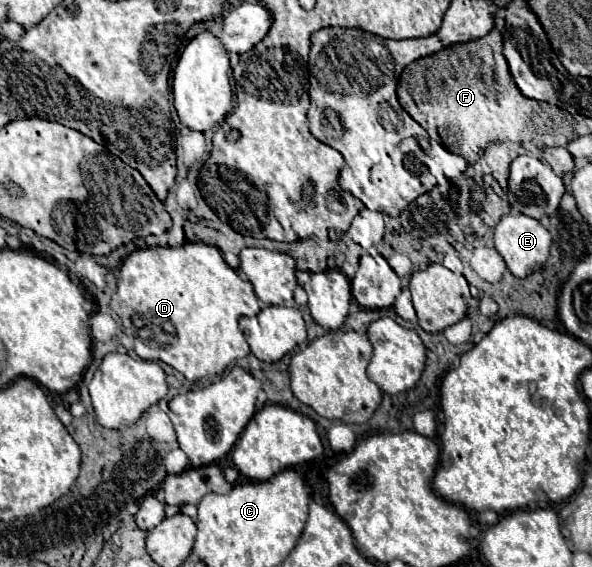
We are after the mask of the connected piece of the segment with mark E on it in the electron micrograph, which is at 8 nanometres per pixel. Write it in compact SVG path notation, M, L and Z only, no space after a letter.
M523 213L503 215L501 221L495 227L495 249L499 251L499 255L503 257L507 269L515 277L525 277L525 275L533 273L533 271L541 269L541 265L549 257L549 247L551 247L549 231L537 219L527 217Z

